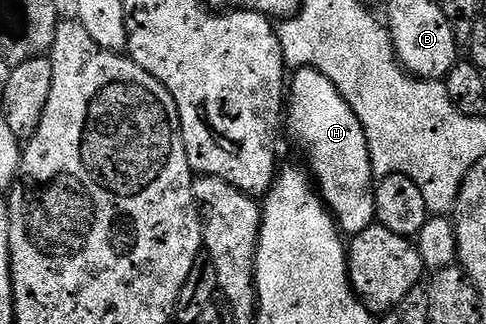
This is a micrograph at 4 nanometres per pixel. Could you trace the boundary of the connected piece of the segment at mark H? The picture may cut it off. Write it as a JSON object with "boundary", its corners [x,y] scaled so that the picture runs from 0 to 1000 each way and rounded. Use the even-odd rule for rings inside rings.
{"boundary":[[[623,204],[601,219],[599,250],[591,265],[591,401],[593,389],[636,497],[634,522],[640,528],[642,559],[656,577],[669,633],[677,639],[704,713],[724,728],[770,694],[776,670],[776,602],[751,398],[718,312],[663,216],[652,216],[646,204]]]}

